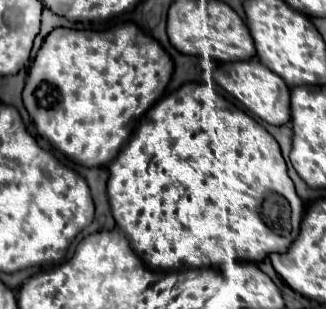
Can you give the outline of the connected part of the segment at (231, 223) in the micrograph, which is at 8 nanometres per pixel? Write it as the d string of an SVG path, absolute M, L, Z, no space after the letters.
M185 83L177 91L161 97L143 115L139 129L134 131L129 143L109 163L107 195L109 195L109 205L111 205L111 213L113 213L115 223L131 239L129 243L131 243L133 251L139 255L139 259L149 263L153 269L187 269L187 267L201 267L201 265L213 265L215 267L215 265L221 265L221 263L227 263L227 261L259 263L269 253L285 251L295 241L295 237L299 235L299 225L301 225L301 217L303 217L303 209L305 209L305 203L297 197L293 181L287 175L287 163L281 155L279 143L255 119L251 119L243 111L237 111L227 99L223 99L217 93L215 85L211 85L211 83Z

